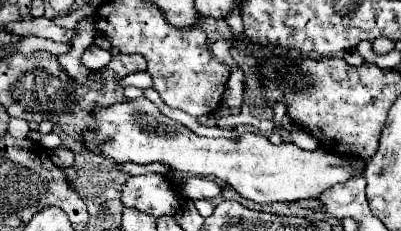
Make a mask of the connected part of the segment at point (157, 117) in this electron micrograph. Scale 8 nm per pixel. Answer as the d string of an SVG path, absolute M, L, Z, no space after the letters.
M146 97L126 101L126 103L116 103L110 107L96 107L96 127L92 129L92 141L94 149L100 151L104 157L110 157L116 163L164 163L174 171L188 173L188 175L200 175L200 177L216 177L224 181L226 185L234 187L234 191L254 203L274 203L274 201L300 201L300 199L316 199L320 197L326 189L334 187L336 183L344 183L358 167L348 165L344 159L336 157L334 153L326 149L316 149L316 151L306 151L300 149L294 143L280 143L274 145L270 143L268 137L262 137L258 133L242 133L236 139L210 139L210 137L200 137L186 125L166 117L156 103L152 103Z

